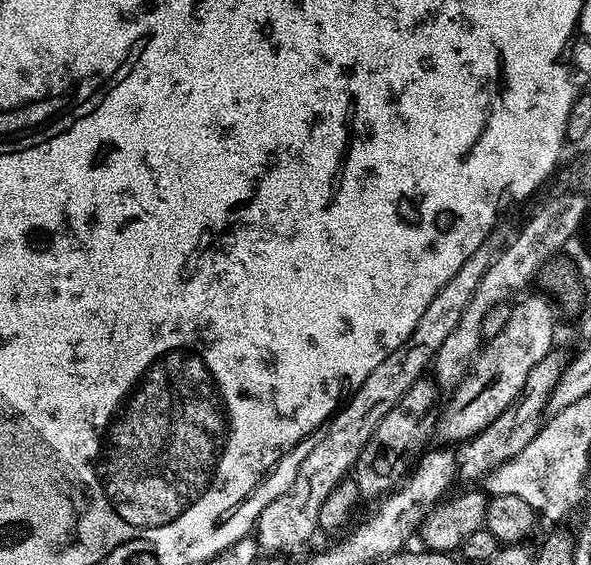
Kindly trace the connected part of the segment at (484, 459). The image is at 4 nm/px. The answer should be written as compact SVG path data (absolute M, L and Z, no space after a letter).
M539 376L530 378L526 390L523 391L510 411L497 416L497 420L489 423L486 429L480 431L479 434L470 439L467 445L462 447L462 449L464 448L463 451L461 449L458 451L458 477L460 479L464 478L467 482L473 482L469 484L482 483L483 479L487 478L490 473L497 468L501 468L501 464L505 464L505 460L517 456L517 452L521 452L521 448L525 448L525 444L531 439L533 427L536 425L535 420L540 415L542 417L547 409L548 389L548 383L543 383Z

